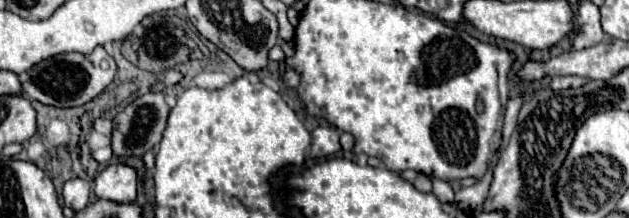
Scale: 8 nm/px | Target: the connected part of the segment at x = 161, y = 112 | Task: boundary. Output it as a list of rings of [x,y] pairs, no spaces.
[[[147,92],[139,98],[135,98],[129,106],[125,106],[115,118],[111,118],[113,130],[111,130],[111,150],[113,158],[119,158],[125,162],[127,158],[141,158],[145,152],[155,150],[161,142],[165,124],[169,116],[169,106],[165,102],[163,92]]]

